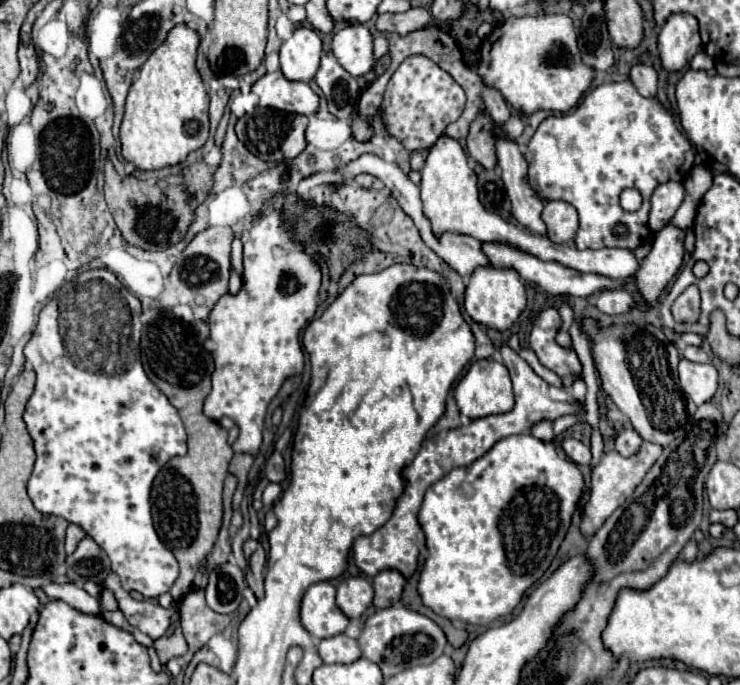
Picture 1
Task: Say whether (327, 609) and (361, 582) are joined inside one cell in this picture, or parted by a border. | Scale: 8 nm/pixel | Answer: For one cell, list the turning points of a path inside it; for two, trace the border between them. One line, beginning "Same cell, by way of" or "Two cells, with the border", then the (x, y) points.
Two cells, with the border (336, 586), (337, 606), (339, 606), (339, 608), (345, 613), (345, 616), (348, 616), (350, 618), (350, 621), (352, 623)

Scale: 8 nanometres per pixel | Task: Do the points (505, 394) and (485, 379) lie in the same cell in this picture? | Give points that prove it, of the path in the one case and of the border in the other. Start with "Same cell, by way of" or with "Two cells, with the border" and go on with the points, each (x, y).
Same cell, by way of (493, 380)

